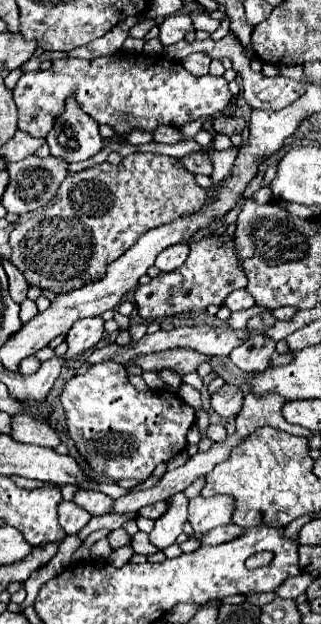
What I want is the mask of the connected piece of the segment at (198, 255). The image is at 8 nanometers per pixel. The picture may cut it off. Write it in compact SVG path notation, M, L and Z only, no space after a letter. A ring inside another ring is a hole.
M204 236L198 242L190 242L190 256L178 268L178 272L184 276L184 282L178 286L168 286L166 274L160 274L152 278L150 284L138 286L136 290L136 306L144 320L156 320L164 316L174 316L180 312L198 312L204 310L210 304L222 306L224 298L238 288L246 288L246 276L240 268L240 260L234 250L234 242L220 244L218 236Z

